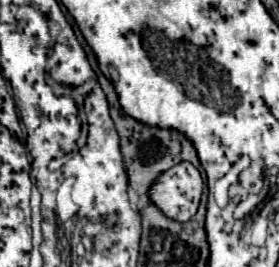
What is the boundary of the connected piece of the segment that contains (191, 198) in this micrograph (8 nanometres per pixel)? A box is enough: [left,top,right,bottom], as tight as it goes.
[150,163,204,221]

